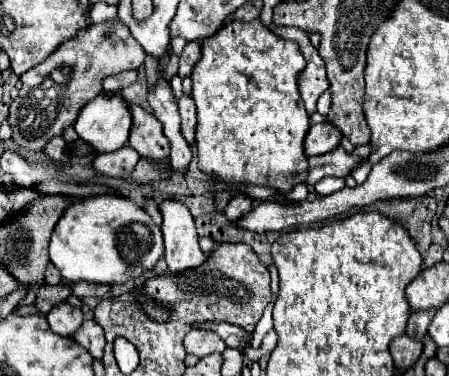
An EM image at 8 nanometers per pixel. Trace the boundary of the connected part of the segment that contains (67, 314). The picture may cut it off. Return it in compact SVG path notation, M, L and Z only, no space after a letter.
M59 303L59 307L53 307L47 313L47 321L49 321L53 333L57 333L61 337L71 337L75 333L75 329L81 327L85 317L83 317L81 309L71 307L69 303Z

